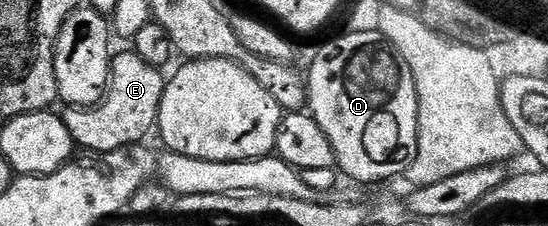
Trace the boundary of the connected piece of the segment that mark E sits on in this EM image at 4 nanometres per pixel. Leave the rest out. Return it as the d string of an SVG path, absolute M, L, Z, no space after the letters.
M133 49L123 54L115 53L110 60L110 83L106 85L100 105L89 108L70 108L62 114L64 124L72 136L75 147L94 150L95 155L111 154L126 146L136 146L147 141L150 130L158 125L158 113L166 91L167 75L159 67L140 60Z

